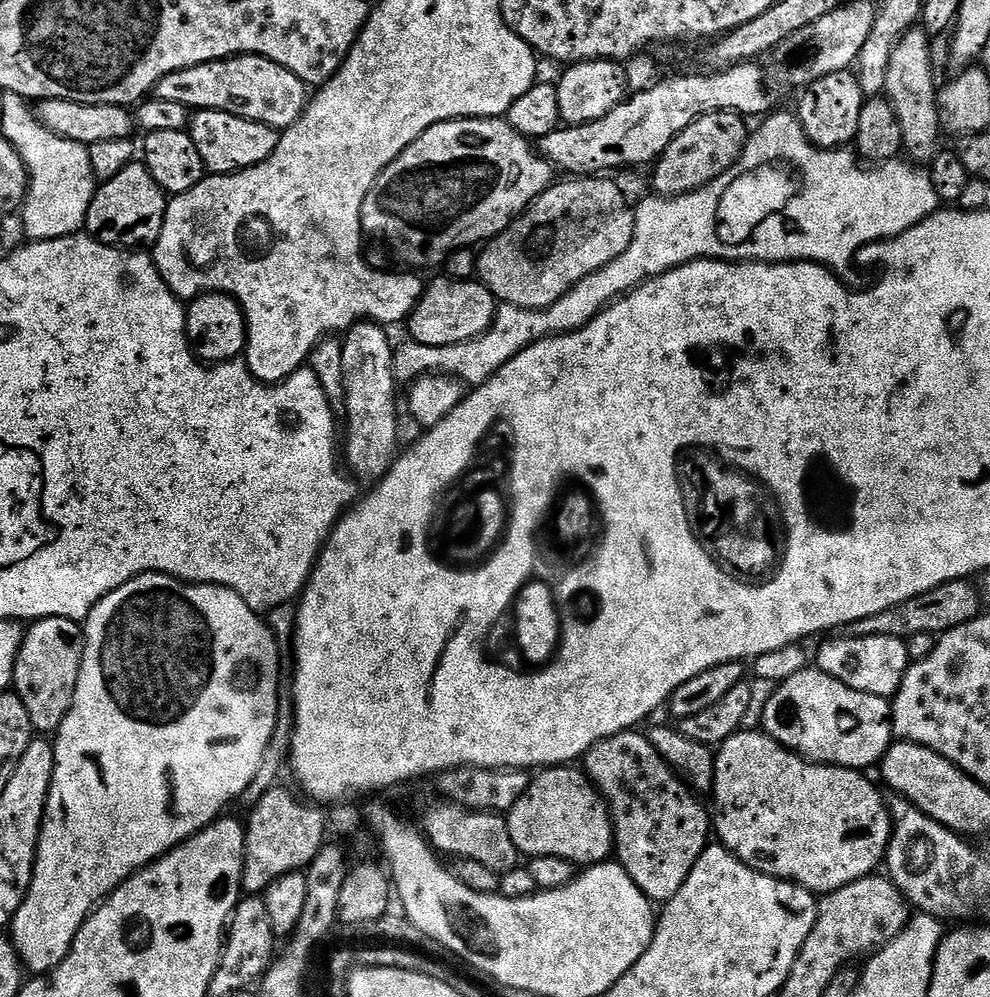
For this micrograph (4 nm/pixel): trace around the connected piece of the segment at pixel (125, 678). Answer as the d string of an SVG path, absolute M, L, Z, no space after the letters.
M144 572L140 576L135 576L130 582L126 582L122 586L118 586L118 590L107 592L97 604L92 607L92 612L88 619L83 621L84 630L84 657L82 658L82 666L78 674L78 686L74 690L74 698L70 710L66 714L66 718L62 722L62 726L54 733L54 774L50 782L50 790L46 798L46 810L44 811L44 821L40 827L40 841L36 847L36 865L34 866L34 874L30 882L30 890L26 894L26 902L22 902L22 906L18 910L18 914L12 920L10 925L10 935L14 946L20 955L20 961L24 964L25 969L32 974L47 974L53 972L61 962L66 958L66 954L70 954L74 938L79 934L81 926L88 921L94 909L105 898L112 895L120 885L127 882L135 872L139 872L141 868L147 868L149 864L157 861L160 857L171 852L185 840L201 832L203 828L207 828L213 820L221 815L220 812L228 803L235 801L243 794L247 786L254 779L254 774L257 773L258 765L261 764L262 754L265 753L266 746L270 743L271 734L274 733L276 715L278 714L279 704L279 666L281 650L277 644L276 635L269 628L263 619L254 610L250 610L250 606L246 606L246 602L232 588L220 588L216 584L193 584L177 580L174 576L165 576L163 572Z

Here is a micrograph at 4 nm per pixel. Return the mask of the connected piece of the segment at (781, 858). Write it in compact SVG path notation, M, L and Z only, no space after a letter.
M738 731L719 745L715 753L715 768L713 770L712 788L710 796L716 799L716 812L714 808L714 836L719 843L740 859L746 866L758 870L767 876L776 876L779 880L791 880L793 884L801 884L808 892L813 894L827 894L846 886L855 880L861 880L863 876L873 875L876 868L881 867L882 861L888 855L888 843L892 837L892 813L889 805L884 804L880 792L867 780L863 771L855 768L838 768L835 764L818 764L809 762L805 757L783 748L774 738L770 738L763 732Z

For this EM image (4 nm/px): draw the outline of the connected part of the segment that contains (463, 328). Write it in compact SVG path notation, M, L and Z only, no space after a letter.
M441 274L433 284L429 283L424 296L411 316L407 317L406 329L417 345L426 348L447 348L453 344L467 344L476 340L493 327L498 301L490 289L479 279L453 280Z

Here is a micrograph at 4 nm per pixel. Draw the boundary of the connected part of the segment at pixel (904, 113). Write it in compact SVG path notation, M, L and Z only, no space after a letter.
M913 27L894 46L894 54L890 54L890 66L886 66L886 86L883 95L892 103L894 114L898 118L898 126L902 128L903 151L913 156L911 159L931 161L938 151L942 129L938 114L938 83L932 73L932 44L923 27Z

